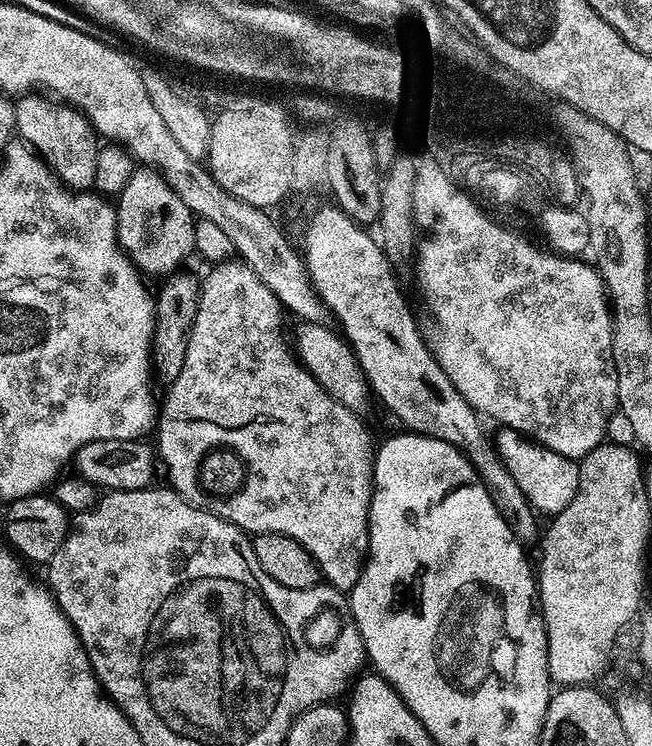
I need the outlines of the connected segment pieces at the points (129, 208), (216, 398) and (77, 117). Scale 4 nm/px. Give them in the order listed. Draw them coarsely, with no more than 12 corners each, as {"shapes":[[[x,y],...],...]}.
{"shapes":[[[137,167],[114,207],[116,243],[145,277],[195,253],[194,214]],[[243,262],[200,286],[172,491],[351,593],[374,440]],[[38,94],[14,107],[19,139],[64,188],[89,191],[98,137]]]}

